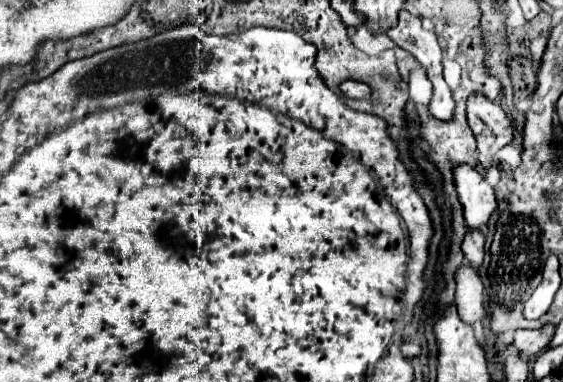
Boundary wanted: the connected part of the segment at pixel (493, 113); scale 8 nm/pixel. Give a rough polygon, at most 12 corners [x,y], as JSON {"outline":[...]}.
{"outline":[[480,92],[468,96],[468,124],[478,160],[512,140],[506,112]]}

